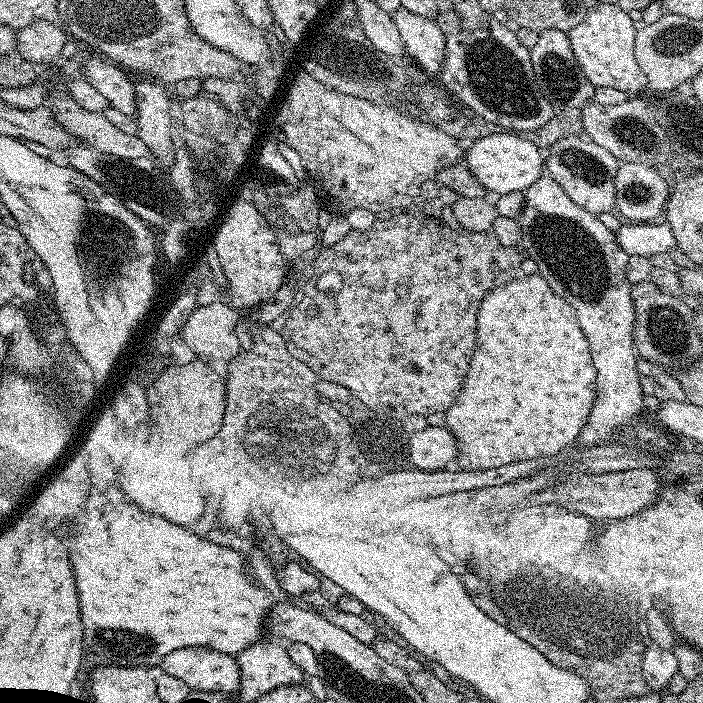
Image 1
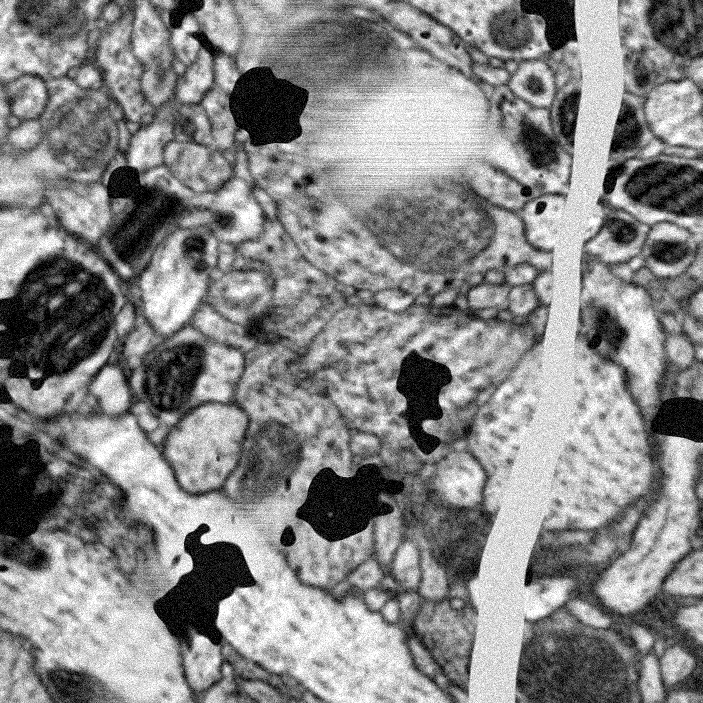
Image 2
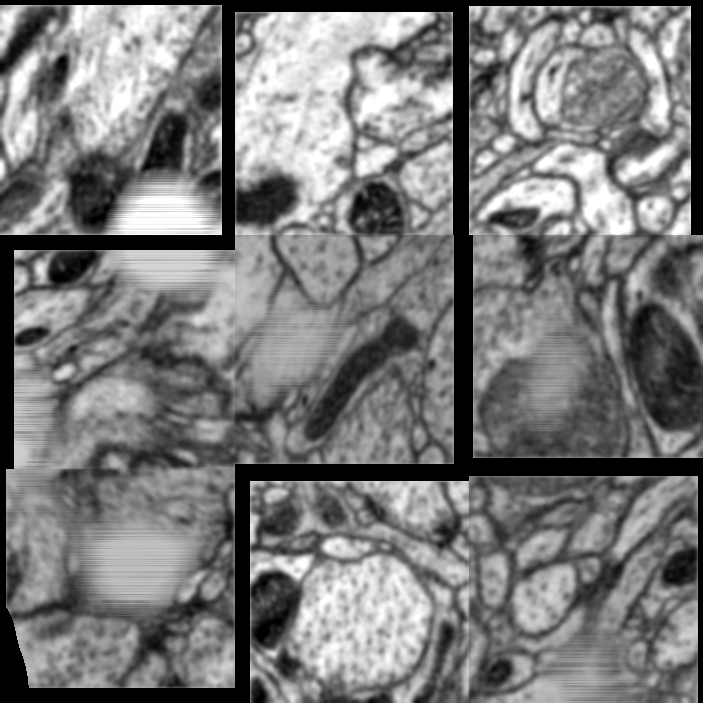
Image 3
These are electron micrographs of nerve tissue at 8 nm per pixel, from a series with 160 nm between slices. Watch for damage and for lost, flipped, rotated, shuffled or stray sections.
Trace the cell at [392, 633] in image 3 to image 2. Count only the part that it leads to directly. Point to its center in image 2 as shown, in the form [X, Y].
[584, 446]

